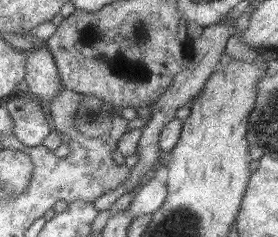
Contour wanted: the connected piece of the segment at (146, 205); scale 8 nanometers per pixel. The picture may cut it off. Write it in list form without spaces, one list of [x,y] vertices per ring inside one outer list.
[[[151,175],[147,183],[134,193],[134,198],[128,206],[128,212],[132,214],[133,219],[144,216],[144,214],[153,215],[162,207],[167,195],[166,184],[154,179]]]

